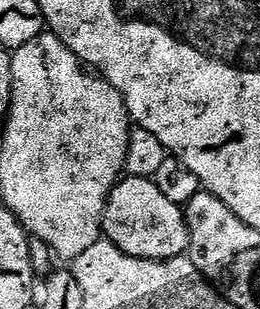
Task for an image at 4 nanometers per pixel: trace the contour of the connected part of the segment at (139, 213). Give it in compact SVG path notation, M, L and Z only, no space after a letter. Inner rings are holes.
M130 175L115 184L105 206L103 235L123 253L140 259L180 259L189 249L183 207L166 198L152 178Z

